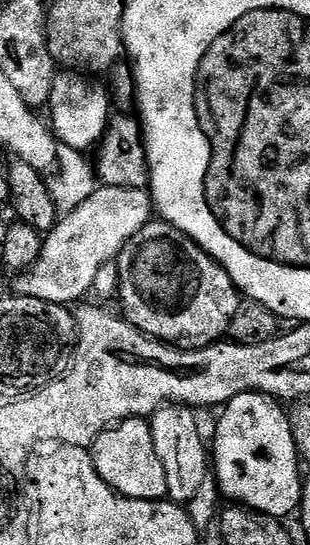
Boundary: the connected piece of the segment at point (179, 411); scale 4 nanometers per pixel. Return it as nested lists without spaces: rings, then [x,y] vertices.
[[[165,404],[150,419],[154,452],[158,452],[158,460],[162,460],[162,469],[166,471],[168,498],[177,504],[186,504],[192,500],[198,488],[210,476],[210,450],[206,442],[204,446],[196,414],[195,409],[187,406]]]

